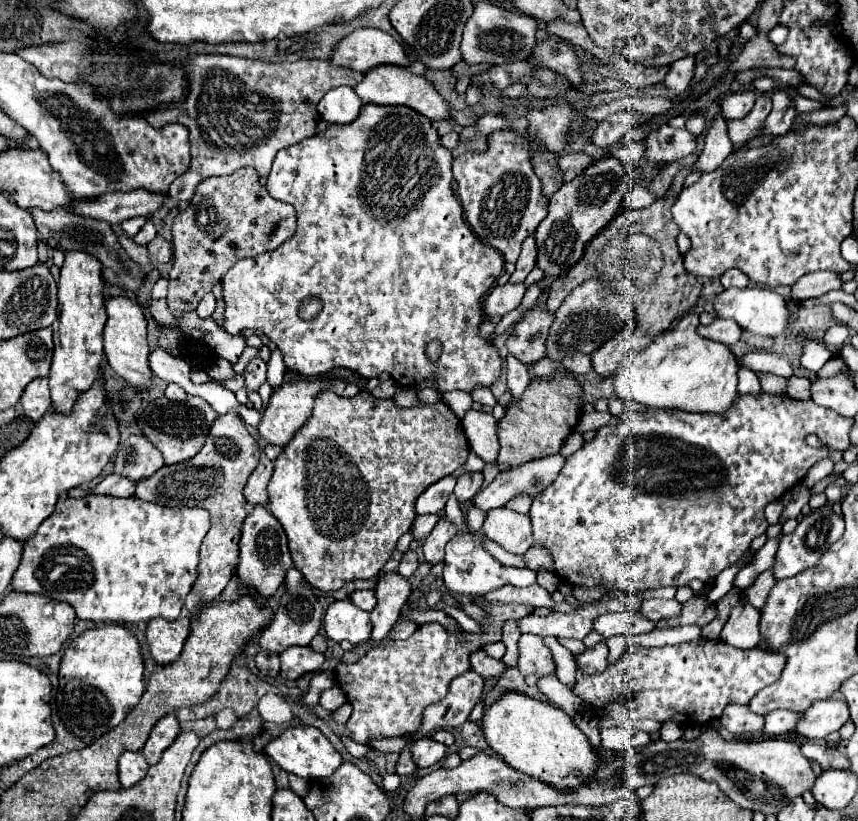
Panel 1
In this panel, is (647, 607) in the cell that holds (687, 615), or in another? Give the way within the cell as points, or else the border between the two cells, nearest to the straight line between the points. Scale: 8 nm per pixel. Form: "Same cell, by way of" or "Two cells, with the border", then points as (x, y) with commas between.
Two cells, with the border (656, 624), (662, 620), (671, 620), (675, 617), (679, 617), (682, 611), (682, 604)

